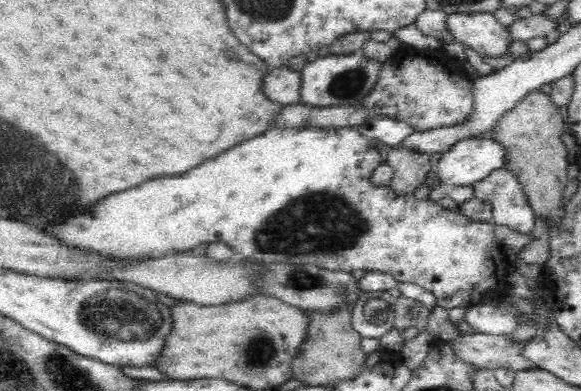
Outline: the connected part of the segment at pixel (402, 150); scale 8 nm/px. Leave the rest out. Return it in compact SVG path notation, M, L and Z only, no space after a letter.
M393 146L385 150L385 163L394 169L390 187L399 194L414 193L425 183L425 177L431 171L431 153L421 153L410 146Z

